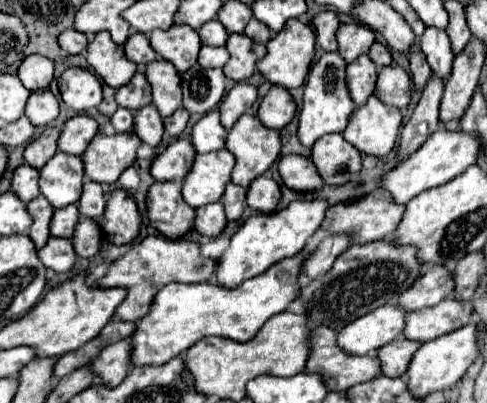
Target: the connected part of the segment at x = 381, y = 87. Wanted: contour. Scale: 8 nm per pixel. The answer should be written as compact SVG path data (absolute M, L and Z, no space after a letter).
M400 66L382 68L378 72L378 82L376 82L374 94L384 104L390 104L396 108L406 108L406 104L410 102L410 94L412 94L412 84L410 84L408 72L402 70Z

